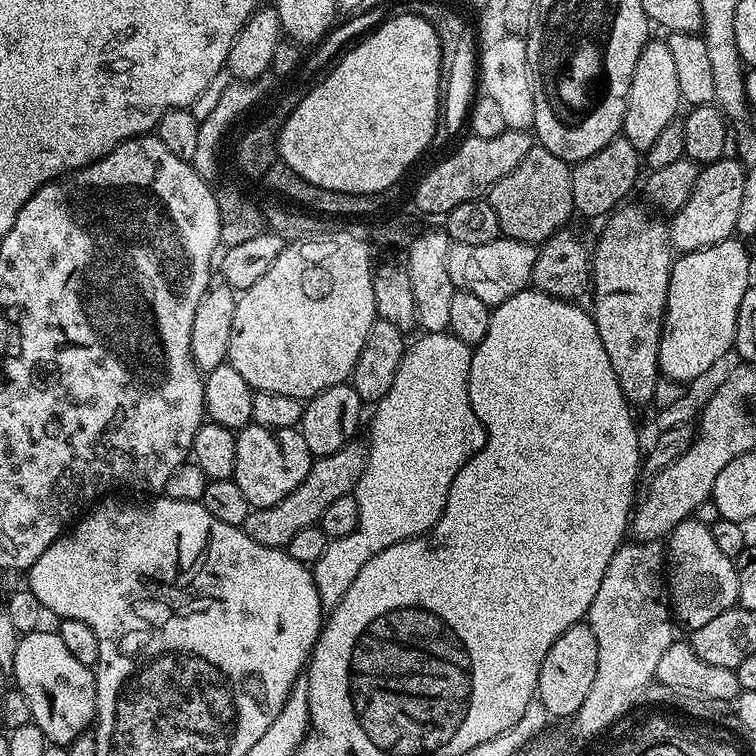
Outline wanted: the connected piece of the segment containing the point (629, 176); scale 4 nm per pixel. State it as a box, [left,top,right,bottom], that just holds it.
[571,134,642,218]

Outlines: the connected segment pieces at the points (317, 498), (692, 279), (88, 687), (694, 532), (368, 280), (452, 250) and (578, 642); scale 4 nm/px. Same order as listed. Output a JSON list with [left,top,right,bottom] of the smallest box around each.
[[242,442,368,549],[660,238,753,380],[10,631,96,746],[666,518,738,630],[227,230,378,402],[446,238,538,306],[536,622,598,717]]

